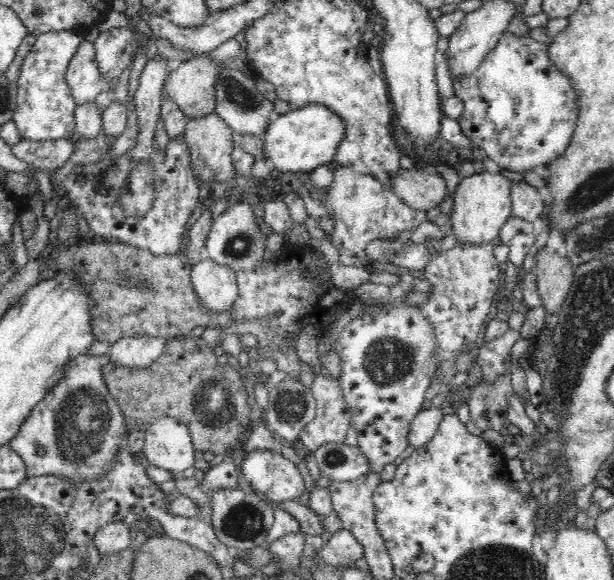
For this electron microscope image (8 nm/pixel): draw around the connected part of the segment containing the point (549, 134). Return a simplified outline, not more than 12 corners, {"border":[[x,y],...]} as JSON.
{"border":[[506,32],[451,77],[475,146],[524,174],[564,156],[580,93]]}

